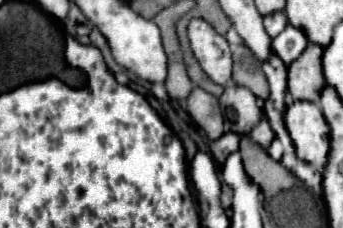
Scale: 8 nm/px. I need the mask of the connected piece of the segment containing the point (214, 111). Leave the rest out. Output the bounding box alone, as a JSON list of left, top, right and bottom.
[187,88,223,140]

